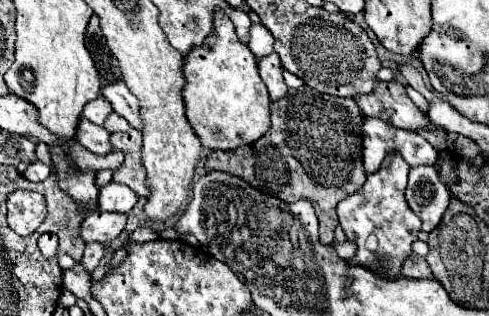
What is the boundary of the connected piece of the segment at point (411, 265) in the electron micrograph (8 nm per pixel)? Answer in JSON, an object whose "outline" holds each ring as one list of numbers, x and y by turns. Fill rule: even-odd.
{"outline":[[410,255,406,259,406,263,402,263,402,275,404,277,414,277,414,279,428,279,428,277,432,277,426,259,418,257,418,255]]}

